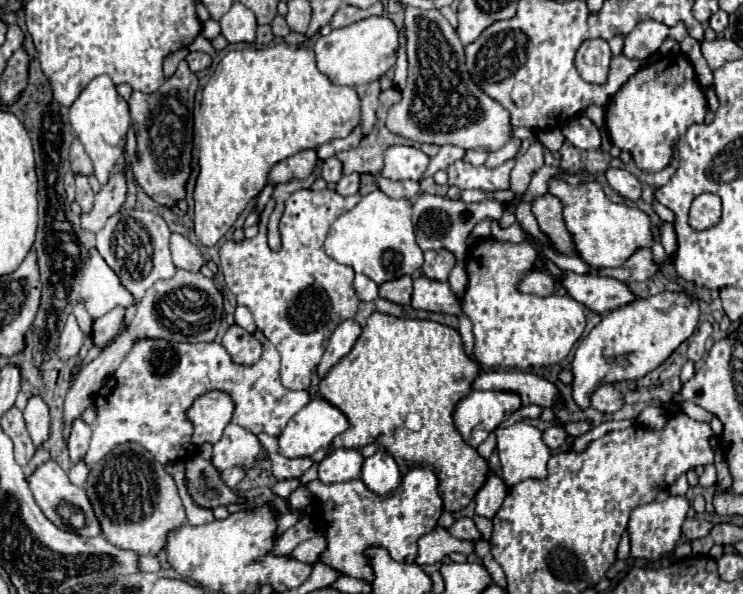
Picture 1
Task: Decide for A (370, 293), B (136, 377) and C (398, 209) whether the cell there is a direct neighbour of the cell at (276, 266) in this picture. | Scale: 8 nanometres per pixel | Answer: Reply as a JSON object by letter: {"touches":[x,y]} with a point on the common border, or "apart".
{"A":{"touches":[354,289]},"B":{"touches":[280,363]},"C":{"touches":[326,236]}}

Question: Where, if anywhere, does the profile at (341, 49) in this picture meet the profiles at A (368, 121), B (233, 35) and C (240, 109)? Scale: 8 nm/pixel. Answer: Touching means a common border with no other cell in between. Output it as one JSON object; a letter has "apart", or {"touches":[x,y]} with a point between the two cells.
{"A":{"touches":[371,81]},"B":"apart","C":{"touches":[326,76]}}

